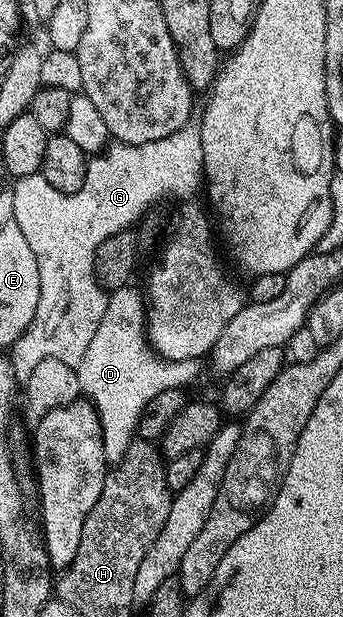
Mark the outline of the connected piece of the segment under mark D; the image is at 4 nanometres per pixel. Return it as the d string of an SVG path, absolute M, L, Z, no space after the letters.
M127 285L109 292L99 328L96 329L87 352L84 353L81 361L75 367L82 395L93 404L97 409L97 415L100 417L101 436L104 442L104 455L107 464L117 465L123 459L124 453L127 452L130 444L134 441L138 419L142 416L148 402L167 389L186 389L186 386L197 377L198 366L200 366L200 363L197 359L181 359L172 362L159 358L151 350L150 344L146 340L145 296L139 288L137 290L134 285Z

